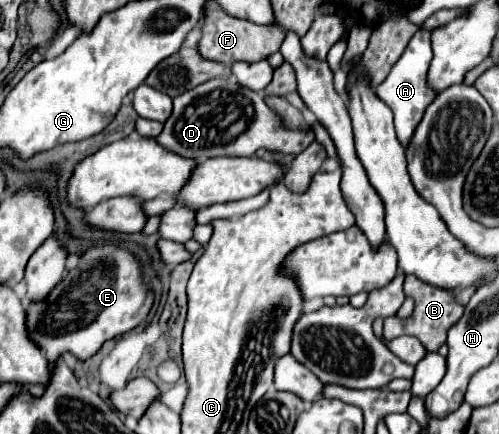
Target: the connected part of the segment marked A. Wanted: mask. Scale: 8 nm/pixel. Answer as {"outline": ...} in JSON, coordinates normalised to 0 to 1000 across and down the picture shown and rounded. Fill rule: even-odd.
{"outline":[[[842,67],[834,71],[834,81],[822,90],[814,118],[806,122],[806,131],[794,141],[794,150],[786,154],[786,164],[778,168],[778,177],[749,205],[749,214],[786,251],[790,260],[790,283],[794,283],[794,306],[802,316],[806,334],[818,334],[834,288],[842,283],[842,270],[850,265],[850,251],[870,233],[874,214],[866,214],[866,205],[858,205],[854,196],[854,164],[858,150],[866,141],[866,113],[862,113],[862,71]]]}

